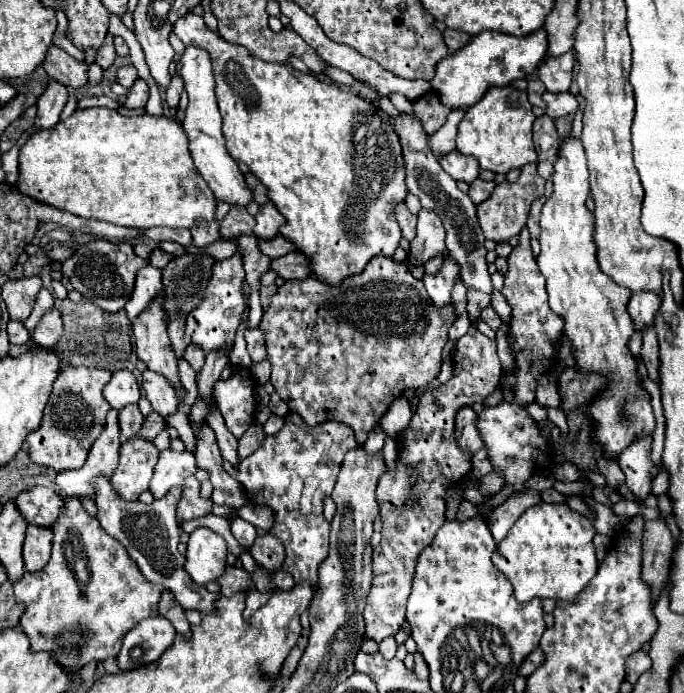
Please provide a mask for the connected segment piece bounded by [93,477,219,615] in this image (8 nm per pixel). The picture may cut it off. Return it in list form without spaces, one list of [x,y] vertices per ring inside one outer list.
[[[95,477],[93,501],[97,505],[99,525],[105,529],[105,533],[117,539],[127,549],[127,553],[139,565],[141,573],[151,583],[159,583],[165,589],[173,591],[179,605],[183,605],[185,609],[197,609],[201,615],[209,615],[215,613],[215,601],[219,595],[209,593],[205,587],[195,585],[195,581],[187,577],[187,571],[183,569],[185,557],[177,551],[181,529],[175,519],[175,505],[179,497],[181,497],[181,487],[175,487],[163,499],[157,499],[151,505],[145,505],[141,501],[123,501],[123,497],[119,497],[115,489],[111,489],[109,477]]]

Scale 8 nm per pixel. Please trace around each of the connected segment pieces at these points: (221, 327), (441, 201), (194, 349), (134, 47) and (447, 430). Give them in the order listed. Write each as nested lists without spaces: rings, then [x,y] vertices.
[[[239,253],[233,255],[231,259],[217,261],[215,267],[213,267],[213,277],[209,281],[209,287],[203,295],[203,301],[199,303],[199,307],[195,307],[187,315],[185,333],[205,353],[209,353],[209,351],[231,351],[235,331],[237,331],[237,327],[241,323],[241,317],[243,317],[243,311],[245,311],[243,279],[245,279],[245,271],[243,271],[243,259],[241,259]]]
[[[401,113],[399,117],[395,117],[393,127],[395,127],[395,131],[401,139],[401,147],[403,147],[407,189],[421,199],[421,205],[425,209],[435,209],[439,213],[443,227],[447,231],[447,251],[461,265],[461,279],[463,279],[465,287],[479,289],[487,295],[493,295],[493,285],[491,285],[491,277],[487,273],[487,261],[485,261],[487,249],[483,247],[485,237],[483,237],[483,231],[479,229],[475,205],[473,205],[471,197],[467,193],[459,191],[457,183],[451,177],[447,177],[447,173],[439,165],[437,157],[429,149],[429,143],[427,143],[429,135],[425,133],[421,121],[415,115]]]
[[[189,343],[189,345],[187,345],[187,349],[183,351],[183,357],[189,361],[189,365],[191,365],[195,371],[203,367],[205,357],[203,357],[203,351],[201,351],[195,343]]]
[[[111,15],[111,17],[109,17],[109,31],[107,31],[107,33],[109,33],[109,35],[113,35],[113,37],[117,37],[117,35],[119,35],[119,37],[123,37],[123,39],[127,41],[127,45],[129,45],[131,53],[143,53],[143,49],[141,49],[139,41],[137,41],[137,37],[135,37],[135,33],[133,33],[133,31],[129,31],[117,15]]]
[[[469,327],[467,335],[463,335],[457,345],[455,345],[455,365],[453,365],[453,379],[433,391],[425,391],[417,395],[413,389],[405,393],[409,401],[415,401],[415,411],[413,419],[405,427],[405,431],[399,433],[397,437],[397,459],[395,459],[395,469],[387,469],[377,487],[377,501],[381,505],[381,521],[383,521],[383,531],[381,531],[381,543],[373,549],[373,585],[367,595],[367,605],[365,605],[365,637],[375,639],[375,643],[381,643],[385,637],[395,635],[401,625],[405,623],[405,605],[407,597],[411,593],[411,581],[415,573],[415,563],[419,553],[431,543],[435,537],[439,525],[445,523],[445,493],[451,485],[459,483],[463,477],[471,473],[471,455],[463,453],[459,445],[455,445],[455,413],[463,405],[475,405],[483,403],[489,393],[497,389],[501,381],[501,363],[497,357],[497,347],[495,341],[485,337],[477,327]]]

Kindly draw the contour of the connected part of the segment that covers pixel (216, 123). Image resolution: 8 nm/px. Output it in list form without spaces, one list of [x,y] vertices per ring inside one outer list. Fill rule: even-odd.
[[[197,45],[185,47],[185,53],[181,55],[181,75],[185,81],[185,89],[189,93],[189,105],[185,111],[183,119],[183,129],[189,137],[189,151],[195,161],[195,167],[199,169],[201,177],[207,181],[211,191],[215,193],[217,199],[223,199],[231,205],[247,205],[251,197],[251,189],[243,181],[243,173],[237,167],[237,161],[227,153],[225,149],[225,137],[221,133],[221,115],[217,109],[217,99],[215,99],[215,79],[211,71],[211,59],[205,49],[199,49]]]

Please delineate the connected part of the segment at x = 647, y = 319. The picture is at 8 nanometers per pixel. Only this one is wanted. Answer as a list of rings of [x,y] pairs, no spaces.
[[[643,291],[643,293],[633,293],[631,295],[627,311],[629,311],[631,319],[635,321],[635,329],[637,331],[641,331],[643,327],[653,323],[659,305],[661,305],[661,297],[655,295],[655,293]]]

